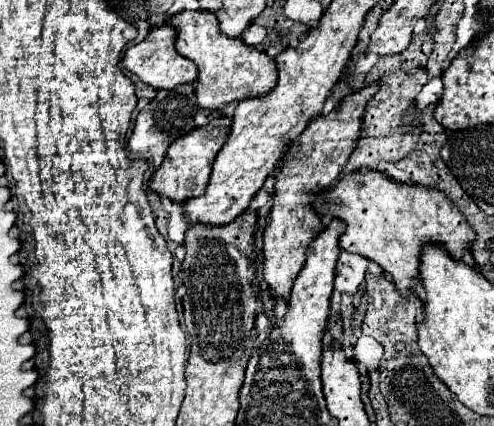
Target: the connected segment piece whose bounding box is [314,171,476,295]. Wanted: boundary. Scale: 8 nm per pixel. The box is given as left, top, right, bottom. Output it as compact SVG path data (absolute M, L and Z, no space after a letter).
M378 171L346 175L326 193L318 195L314 209L320 215L342 219L346 231L340 237L340 247L378 263L402 295L408 295L414 291L414 283L420 283L420 253L424 245L438 243L454 259L462 261L464 253L470 251L476 241L476 233L466 217L438 189L396 183Z

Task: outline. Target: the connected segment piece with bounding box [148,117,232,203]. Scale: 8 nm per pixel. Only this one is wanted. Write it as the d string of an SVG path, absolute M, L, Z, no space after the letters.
M214 117L208 125L198 127L184 137L178 137L168 147L168 153L166 153L162 165L154 171L154 175L148 183L148 189L158 193L160 197L176 201L176 203L184 203L186 199L200 197L206 191L210 173L212 173L212 163L230 133L230 125L232 125L230 117Z

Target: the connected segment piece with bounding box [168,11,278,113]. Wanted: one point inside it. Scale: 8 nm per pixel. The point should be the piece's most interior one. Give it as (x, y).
(228, 71)

